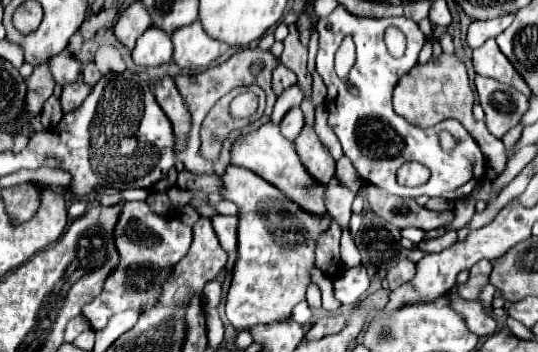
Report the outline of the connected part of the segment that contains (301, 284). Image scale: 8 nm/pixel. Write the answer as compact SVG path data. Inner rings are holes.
M230 165L222 177L222 197L240 207L238 259L226 295L226 317L234 329L288 319L292 307L306 297L308 271L314 267L314 243L330 225L330 217L312 217L294 207L276 187L246 169Z

